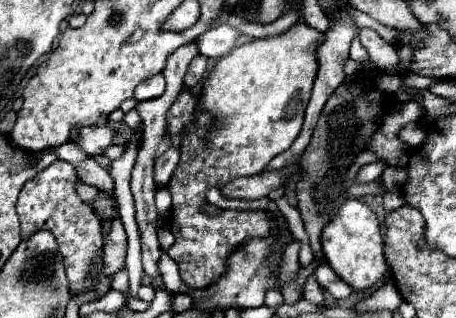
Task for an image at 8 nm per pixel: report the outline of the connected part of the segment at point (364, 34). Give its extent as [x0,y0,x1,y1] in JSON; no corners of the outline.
[358,28,398,68]

